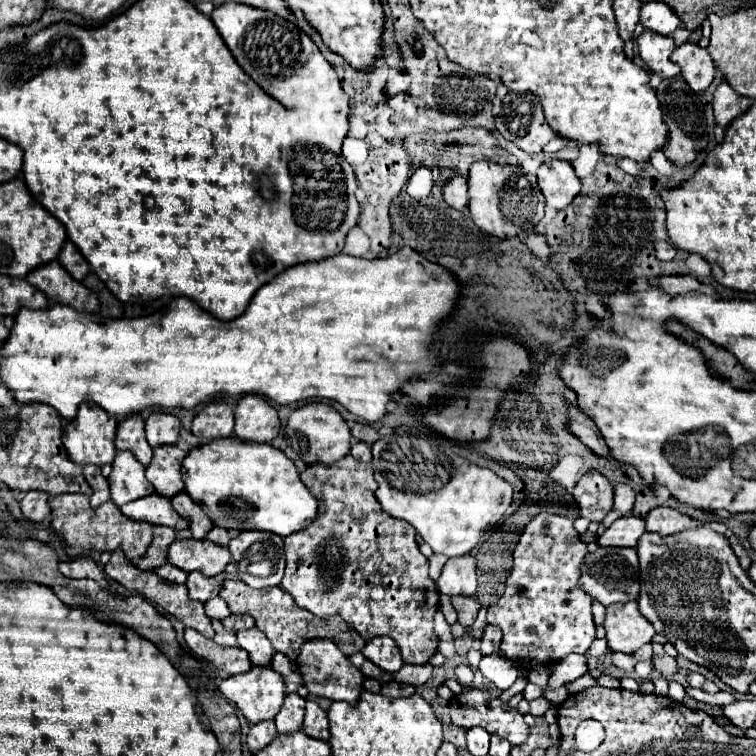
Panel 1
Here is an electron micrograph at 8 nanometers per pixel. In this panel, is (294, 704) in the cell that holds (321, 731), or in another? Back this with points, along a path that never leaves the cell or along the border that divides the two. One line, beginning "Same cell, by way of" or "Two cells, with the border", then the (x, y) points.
Two cells, with the border (302, 730), (304, 715), (306, 712), (306, 703), (308, 701)

